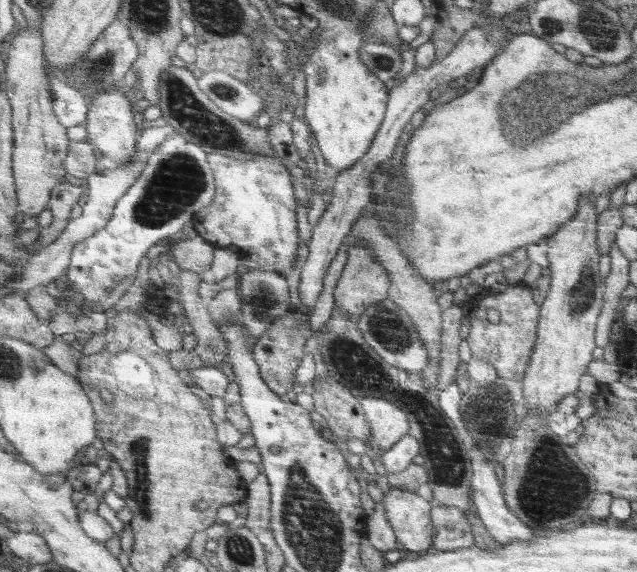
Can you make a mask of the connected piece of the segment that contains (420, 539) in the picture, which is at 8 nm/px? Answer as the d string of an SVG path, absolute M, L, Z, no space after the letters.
M389 489L382 505L398 543L413 552L432 551L436 526L432 521L432 503L414 491Z

